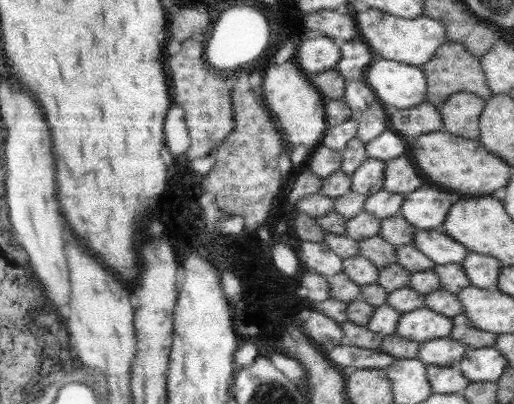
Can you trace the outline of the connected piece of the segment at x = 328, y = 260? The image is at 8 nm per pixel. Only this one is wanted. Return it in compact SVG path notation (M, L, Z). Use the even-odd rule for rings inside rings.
M324 242L301 243L298 257L302 265L323 276L332 276L343 271L343 259Z

